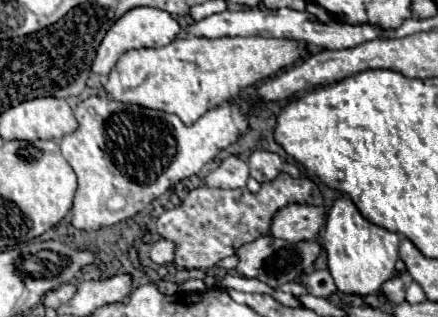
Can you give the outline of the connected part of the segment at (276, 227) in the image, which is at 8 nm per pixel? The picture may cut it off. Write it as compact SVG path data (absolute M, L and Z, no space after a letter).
M289 204L275 214L271 232L275 238L295 244L301 240L315 238L323 226L323 220L325 220L325 212L321 206Z

